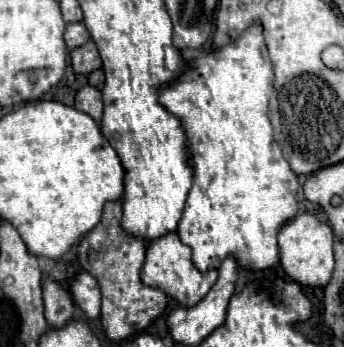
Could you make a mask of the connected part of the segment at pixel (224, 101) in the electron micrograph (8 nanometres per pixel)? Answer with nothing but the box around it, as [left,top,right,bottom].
[159,25,297,273]

